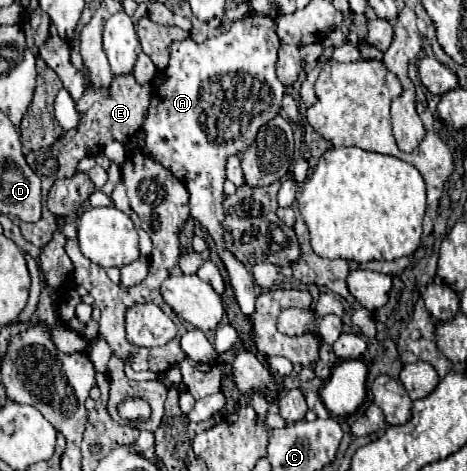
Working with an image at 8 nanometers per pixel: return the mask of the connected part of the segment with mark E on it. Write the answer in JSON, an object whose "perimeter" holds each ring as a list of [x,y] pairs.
{"perimeter":[[[133,75],[115,77],[113,89],[109,89],[109,93],[97,93],[97,89],[89,89],[89,85],[87,85],[83,97],[77,103],[77,111],[81,115],[79,125],[75,129],[65,131],[51,147],[39,149],[39,151],[31,151],[25,157],[29,167],[43,181],[43,199],[47,199],[47,193],[49,193],[51,185],[57,179],[73,177],[73,173],[77,173],[77,163],[83,157],[87,157],[87,155],[101,153],[109,139],[117,139],[117,141],[123,141],[123,143],[129,141],[131,135],[135,135],[135,131],[145,121],[151,95],[153,95],[151,85],[137,85]]]}

